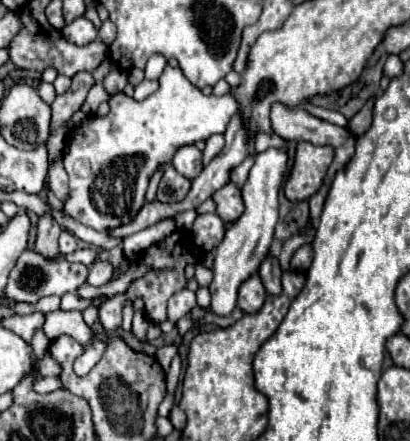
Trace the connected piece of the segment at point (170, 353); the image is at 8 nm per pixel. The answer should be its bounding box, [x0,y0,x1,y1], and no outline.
[155,344,178,371]

